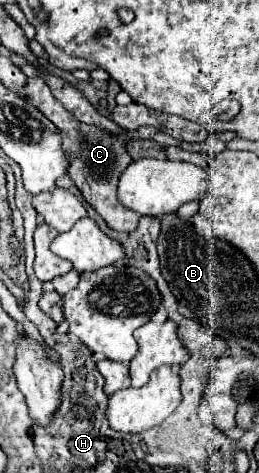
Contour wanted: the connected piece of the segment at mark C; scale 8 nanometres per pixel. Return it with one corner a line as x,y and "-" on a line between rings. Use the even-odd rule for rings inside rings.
27,77
25,87
21,87
19,95
23,99
27,99
29,103
33,103
61,133
63,141
61,147
67,153
69,159
69,167
67,167
67,175
73,179
75,187
81,191
83,199
105,219
105,223
115,229
115,231
123,231
123,233
131,233
137,229
139,223
139,215
133,215
133,211
125,211
117,199
117,181
121,177
121,173
127,169
127,165
131,163
131,157
127,153
127,143
131,139
151,139
157,141
161,147
181,147
187,151
207,151
205,143
185,143
185,141
177,141
165,133
161,133
155,127
141,127
137,131
125,131
123,135
111,135
95,125
87,125
77,121
69,111
65,111
65,107
53,97
53,93
49,91
49,87
45,85
43,79
39,77

